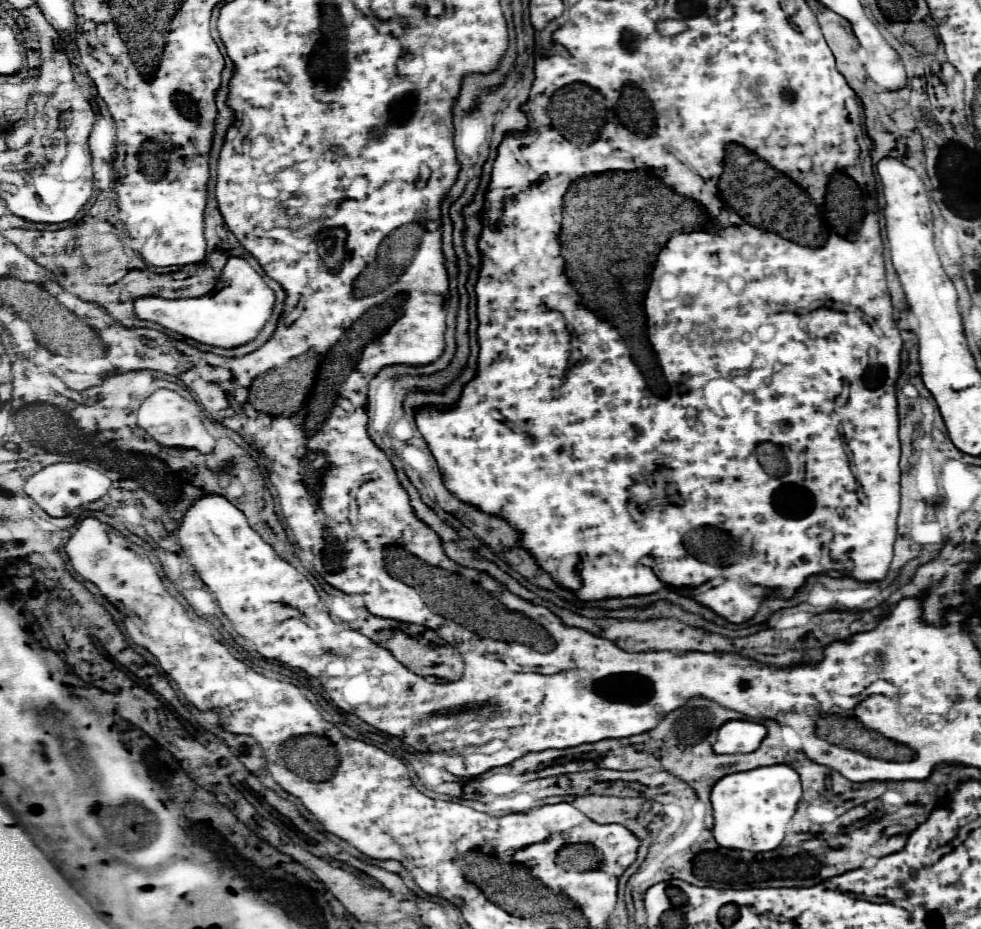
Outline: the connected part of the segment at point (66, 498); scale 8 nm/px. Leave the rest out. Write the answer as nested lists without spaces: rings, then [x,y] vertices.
[[[54,463],[54,465],[44,467],[36,475],[32,475],[26,481],[24,491],[48,515],[52,515],[52,517],[64,517],[64,515],[72,513],[76,507],[80,507],[84,503],[90,503],[90,501],[96,501],[102,495],[106,495],[108,489],[110,489],[110,485],[112,485],[112,481],[104,473],[92,469],[92,467],[84,465],[84,463]]]

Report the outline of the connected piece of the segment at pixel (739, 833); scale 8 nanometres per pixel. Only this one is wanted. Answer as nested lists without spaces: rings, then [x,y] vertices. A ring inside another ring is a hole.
[[[768,765],[768,767],[758,767],[752,771],[744,773],[734,773],[722,777],[714,789],[712,789],[712,807],[714,807],[714,837],[722,847],[730,849],[748,850],[754,853],[776,849],[786,835],[786,825],[794,817],[800,799],[802,799],[802,781],[800,773],[794,771],[790,765]]]

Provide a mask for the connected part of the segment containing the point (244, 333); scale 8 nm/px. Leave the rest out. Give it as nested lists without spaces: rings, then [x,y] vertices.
[[[230,257],[222,279],[218,279],[218,287],[214,293],[198,297],[198,299],[160,299],[160,297],[144,297],[134,303],[136,315],[146,321],[154,321],[164,329],[180,333],[182,337],[194,339],[198,343],[214,345],[214,347],[240,347],[254,341],[274,311],[274,291],[264,283],[264,279],[250,267],[246,259]]]

